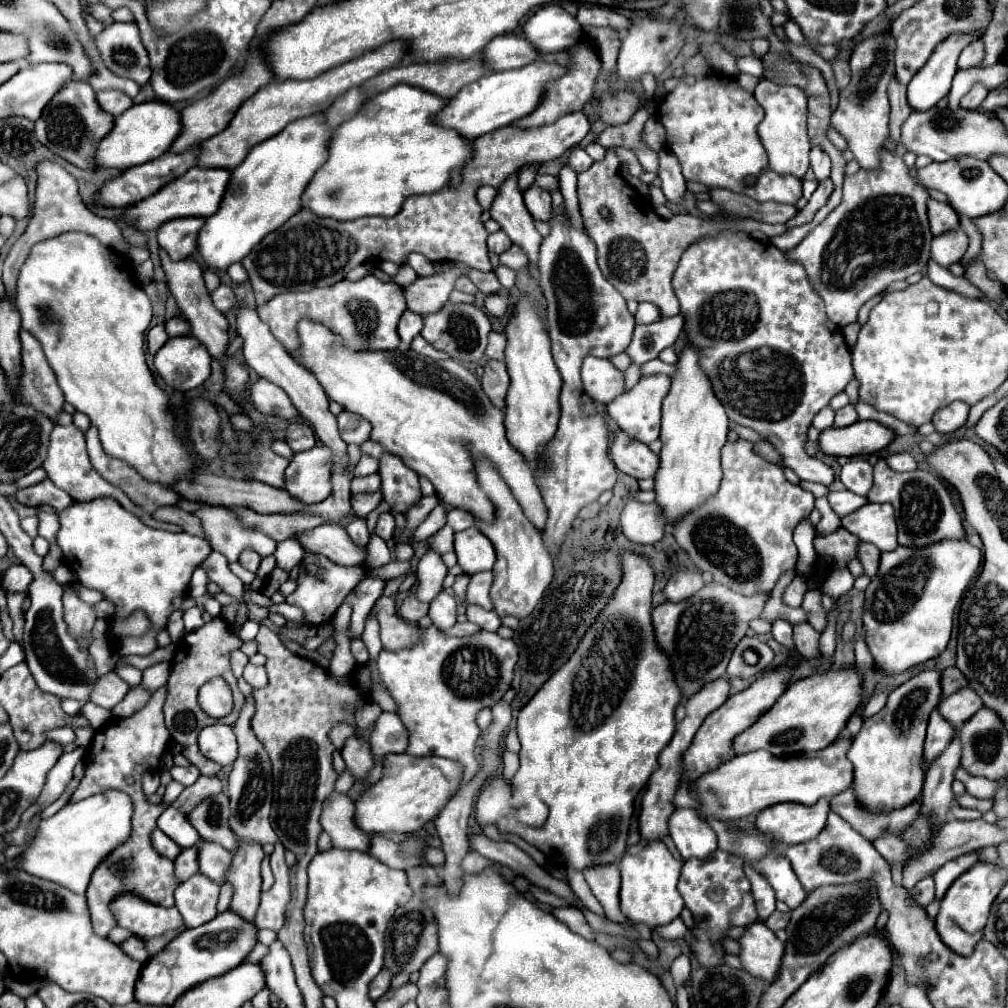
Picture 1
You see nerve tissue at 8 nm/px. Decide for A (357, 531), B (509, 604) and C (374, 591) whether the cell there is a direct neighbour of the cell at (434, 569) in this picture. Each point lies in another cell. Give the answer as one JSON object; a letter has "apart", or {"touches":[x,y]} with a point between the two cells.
{"A":"apart","B":"apart","C":"apart"}

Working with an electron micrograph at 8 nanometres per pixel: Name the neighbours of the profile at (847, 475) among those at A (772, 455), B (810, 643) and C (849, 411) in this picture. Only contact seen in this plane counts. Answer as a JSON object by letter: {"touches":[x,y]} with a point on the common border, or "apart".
{"A":"apart","B":"apart","C":"apart"}

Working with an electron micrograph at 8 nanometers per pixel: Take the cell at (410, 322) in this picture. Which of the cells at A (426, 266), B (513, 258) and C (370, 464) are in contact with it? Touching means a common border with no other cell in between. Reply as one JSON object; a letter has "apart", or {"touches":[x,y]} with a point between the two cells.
{"A":"apart","B":"apart","C":"apart"}

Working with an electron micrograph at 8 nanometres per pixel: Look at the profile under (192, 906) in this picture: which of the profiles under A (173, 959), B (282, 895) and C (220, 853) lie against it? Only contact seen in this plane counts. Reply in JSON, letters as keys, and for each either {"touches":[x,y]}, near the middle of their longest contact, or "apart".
{"A":{"touches":[203,923]},"B":"apart","C":{"touches":[209,877]}}

